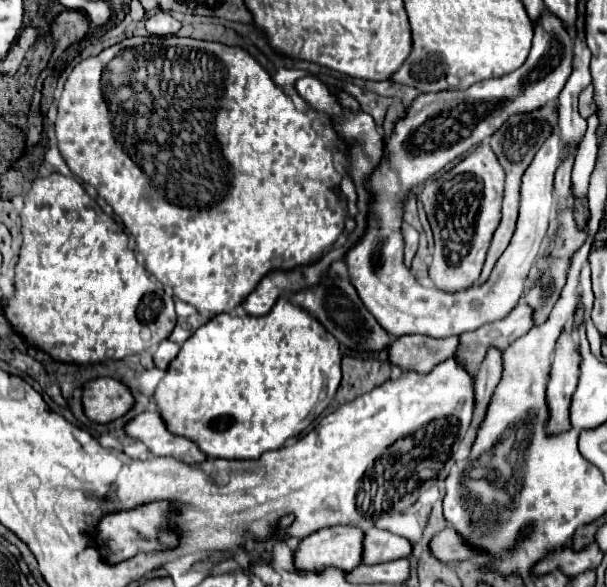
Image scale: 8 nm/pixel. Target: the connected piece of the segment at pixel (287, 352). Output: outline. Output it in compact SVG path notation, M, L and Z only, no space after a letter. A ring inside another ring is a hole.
M279 299L269 315L231 317L221 313L199 327L169 363L165 377L153 391L153 399L167 429L195 441L207 457L259 459L265 451L283 447L289 437L307 429L333 401L339 381L341 351L337 339L323 331L307 311Z

